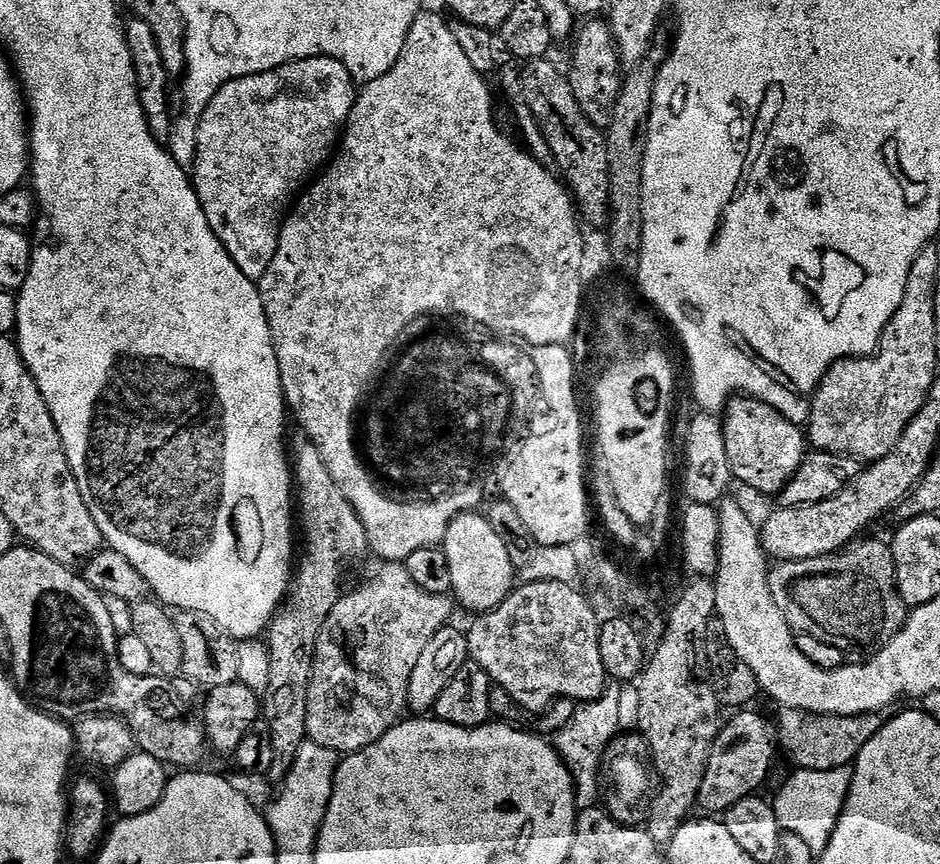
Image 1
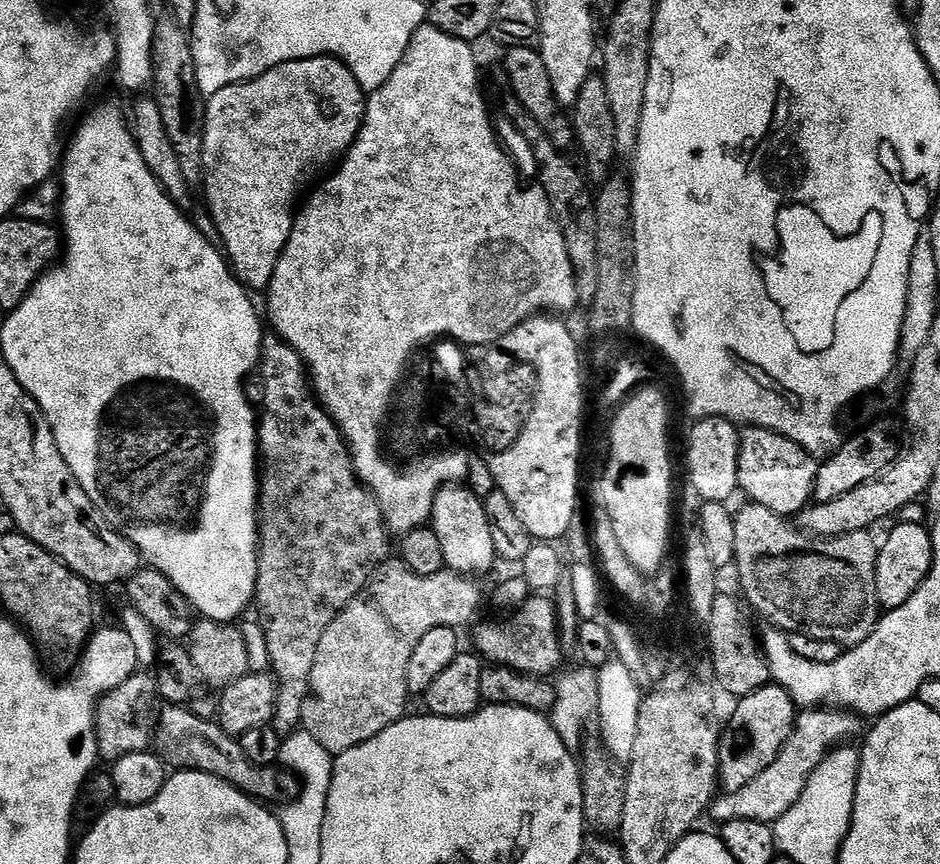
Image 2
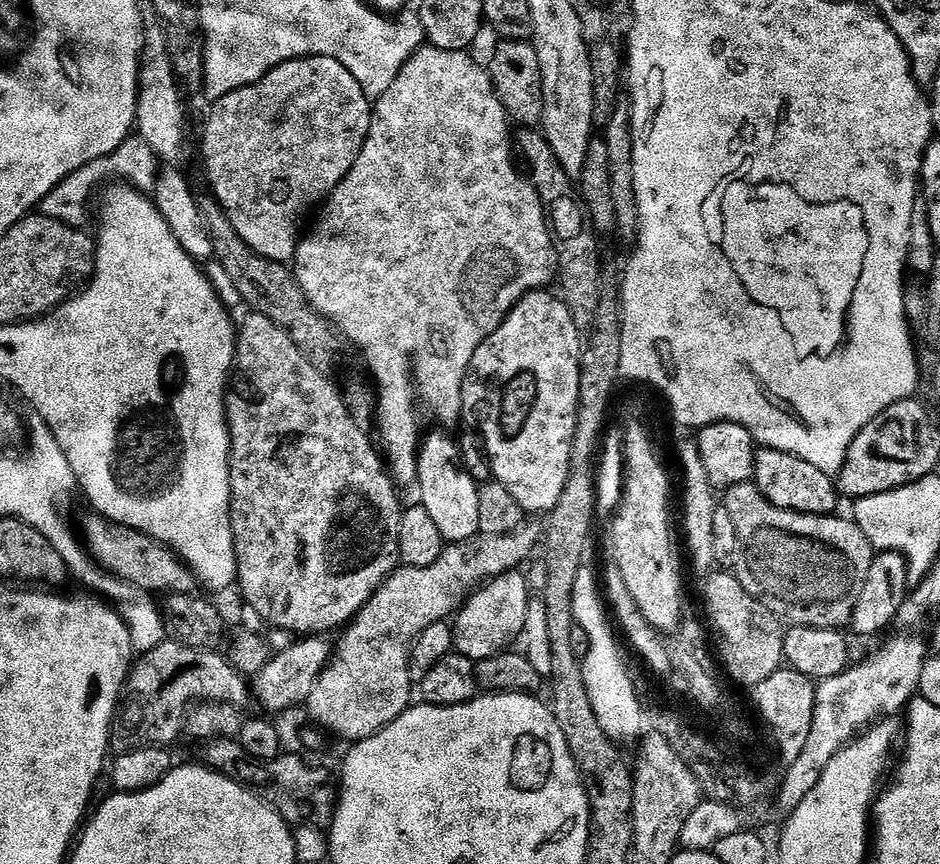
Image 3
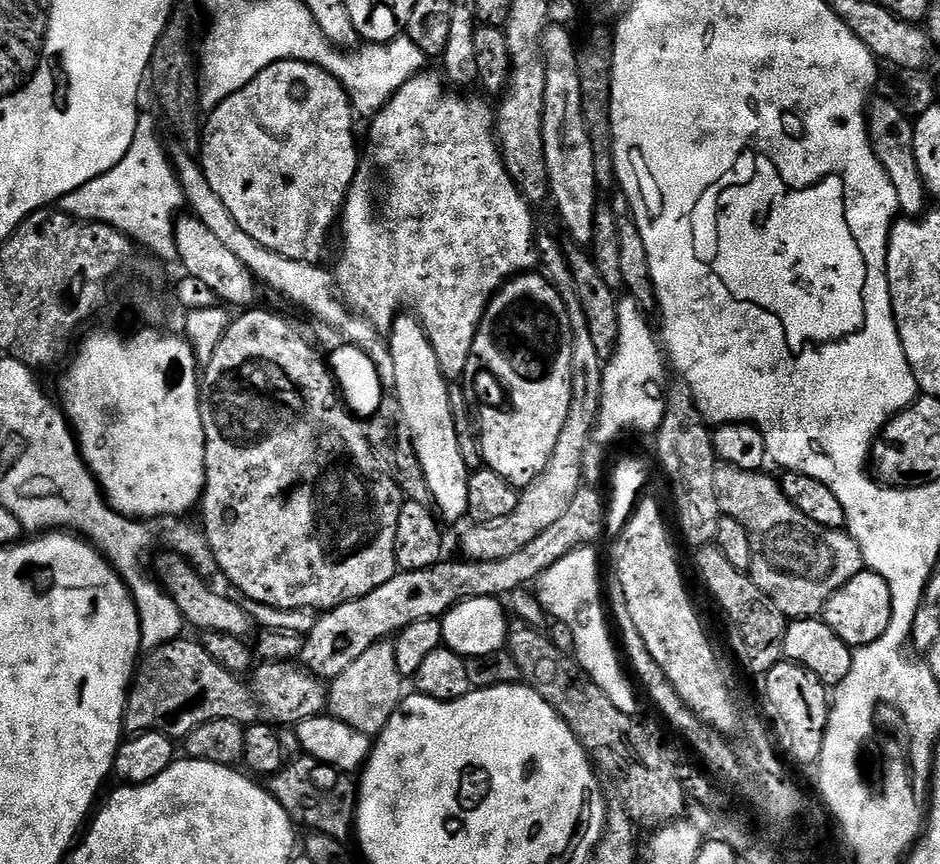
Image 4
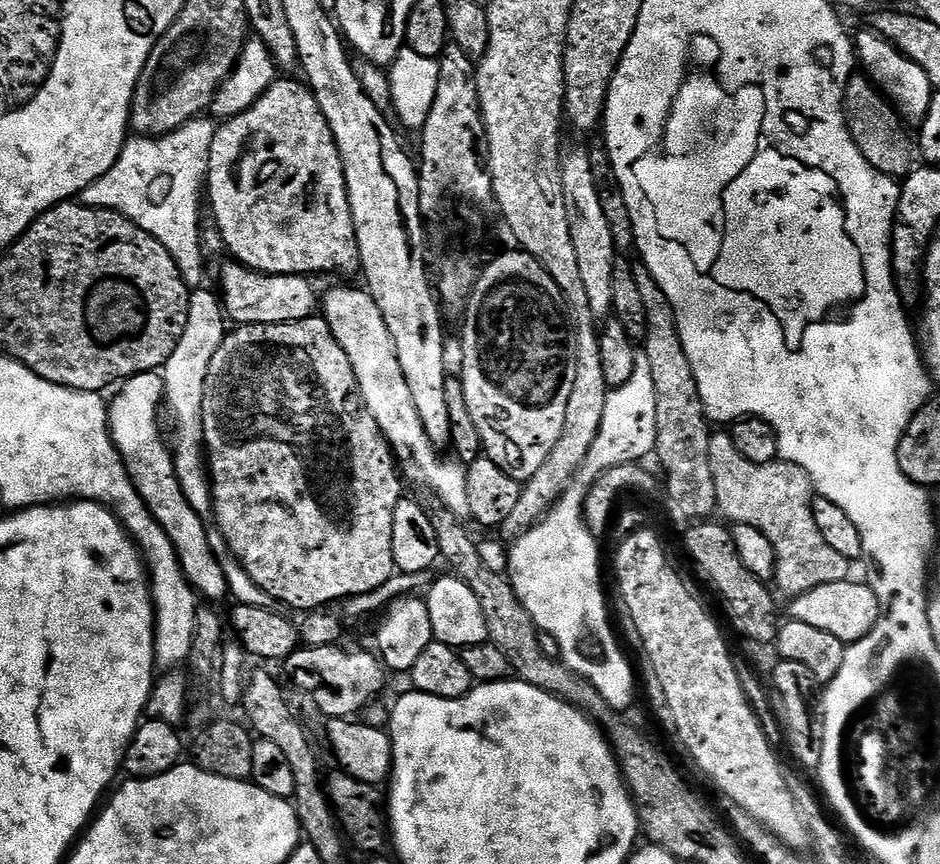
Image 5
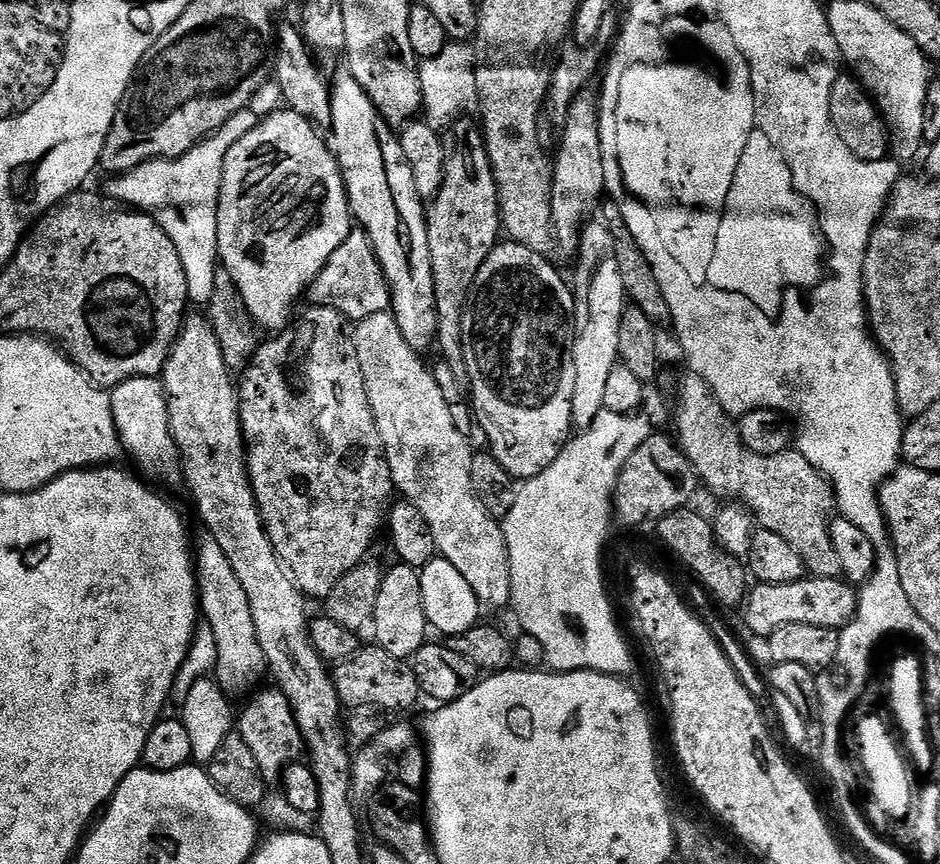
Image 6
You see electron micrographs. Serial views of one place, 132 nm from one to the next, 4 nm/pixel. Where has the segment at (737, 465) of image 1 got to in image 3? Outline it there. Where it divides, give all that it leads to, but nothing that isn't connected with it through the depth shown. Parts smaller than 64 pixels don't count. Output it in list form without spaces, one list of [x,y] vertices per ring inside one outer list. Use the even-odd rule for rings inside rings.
[[[761,447],[756,454],[752,480],[756,489],[774,506],[791,512],[808,512],[812,516],[827,516],[835,513],[838,489],[833,477],[818,470],[818,466],[810,466],[802,458],[794,454],[786,454],[782,450]]]

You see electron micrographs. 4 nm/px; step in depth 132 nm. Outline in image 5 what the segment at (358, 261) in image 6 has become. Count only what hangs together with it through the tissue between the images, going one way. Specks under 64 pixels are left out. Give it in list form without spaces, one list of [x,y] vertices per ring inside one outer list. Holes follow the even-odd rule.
[[[227,262],[220,268],[220,290],[218,296],[223,303],[223,313],[233,325],[289,324],[305,320],[318,308],[318,292],[304,274],[295,276],[271,276],[268,272],[255,272],[245,264]]]

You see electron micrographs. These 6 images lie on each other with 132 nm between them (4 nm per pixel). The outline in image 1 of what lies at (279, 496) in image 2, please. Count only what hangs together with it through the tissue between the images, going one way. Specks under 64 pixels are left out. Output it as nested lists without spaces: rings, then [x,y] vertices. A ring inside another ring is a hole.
[[[303,442],[294,448],[294,496],[298,501],[298,528],[304,531],[304,553],[299,553],[298,567],[294,572],[294,579],[290,585],[290,591],[280,606],[279,612],[272,617],[272,622],[268,626],[266,633],[266,643],[270,650],[270,686],[266,686],[266,690],[262,693],[262,720],[270,726],[270,742],[274,746],[274,762],[270,762],[270,770],[267,779],[273,780],[276,786],[283,784],[284,779],[290,774],[290,766],[294,766],[294,758],[298,758],[298,746],[302,746],[304,741],[308,739],[308,731],[306,730],[306,702],[310,698],[310,678],[314,670],[314,654],[318,646],[318,638],[322,634],[322,626],[326,622],[326,618],[330,618],[330,610],[334,610],[336,603],[340,601],[344,588],[344,575],[351,570],[352,564],[356,564],[365,555],[369,555],[368,538],[366,536],[366,526],[362,524],[362,518],[358,516],[354,510],[354,506],[350,506],[350,502],[346,498],[346,494],[342,494],[342,490],[338,490],[338,482],[330,476],[330,470],[326,466],[326,462],[322,458],[322,454],[316,449],[315,444],[311,442]]]

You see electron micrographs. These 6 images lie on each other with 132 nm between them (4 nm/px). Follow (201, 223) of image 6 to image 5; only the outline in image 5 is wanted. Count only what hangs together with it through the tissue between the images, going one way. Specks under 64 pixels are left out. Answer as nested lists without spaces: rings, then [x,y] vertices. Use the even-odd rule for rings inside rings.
[[[208,118],[186,122],[166,136],[133,135],[120,151],[114,166],[78,194],[79,203],[114,210],[130,218],[130,222],[146,230],[146,234],[158,238],[158,242],[170,250],[170,258],[174,258],[182,278],[192,290],[205,283],[206,261],[199,245],[199,220],[202,189],[208,178],[210,146],[217,130],[211,119],[204,119]]]

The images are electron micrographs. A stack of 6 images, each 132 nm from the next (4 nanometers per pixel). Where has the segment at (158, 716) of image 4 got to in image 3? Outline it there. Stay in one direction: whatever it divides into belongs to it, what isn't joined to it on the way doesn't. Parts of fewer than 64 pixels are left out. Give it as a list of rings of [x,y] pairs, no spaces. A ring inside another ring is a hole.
[[[165,639],[131,665],[112,718],[110,740],[117,753],[172,746],[176,739],[181,739],[189,708],[201,702],[244,706],[247,700],[249,681],[219,651],[187,648]]]

